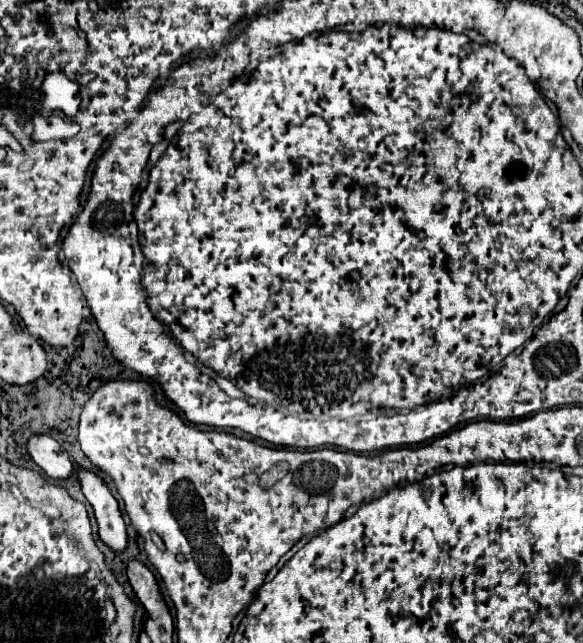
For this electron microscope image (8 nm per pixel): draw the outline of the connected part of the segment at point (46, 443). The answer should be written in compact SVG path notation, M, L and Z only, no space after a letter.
M38 435L28 441L28 453L32 461L52 479L68 479L74 471L74 465L68 453L50 437Z

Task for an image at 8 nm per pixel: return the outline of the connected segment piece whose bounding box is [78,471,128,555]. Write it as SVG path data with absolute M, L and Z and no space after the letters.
M78 471L78 479L86 499L94 507L94 515L98 521L98 535L100 539L114 551L124 553L128 547L128 533L126 525L118 507L118 501L110 493L110 489L90 471Z

